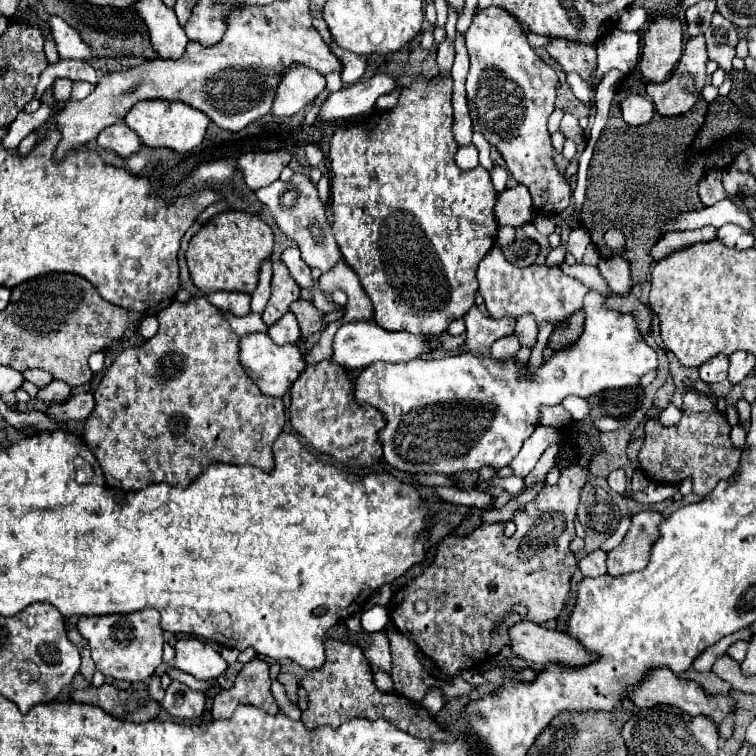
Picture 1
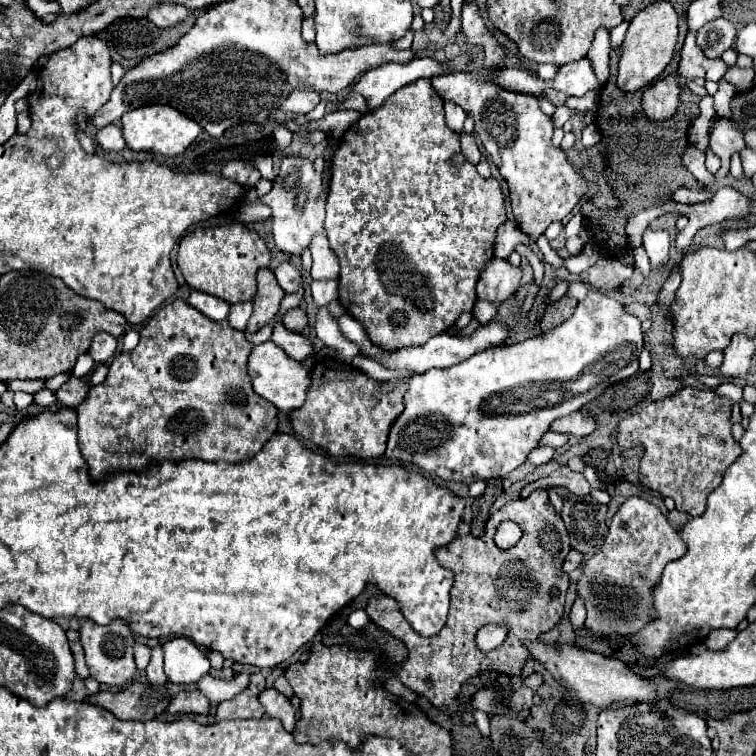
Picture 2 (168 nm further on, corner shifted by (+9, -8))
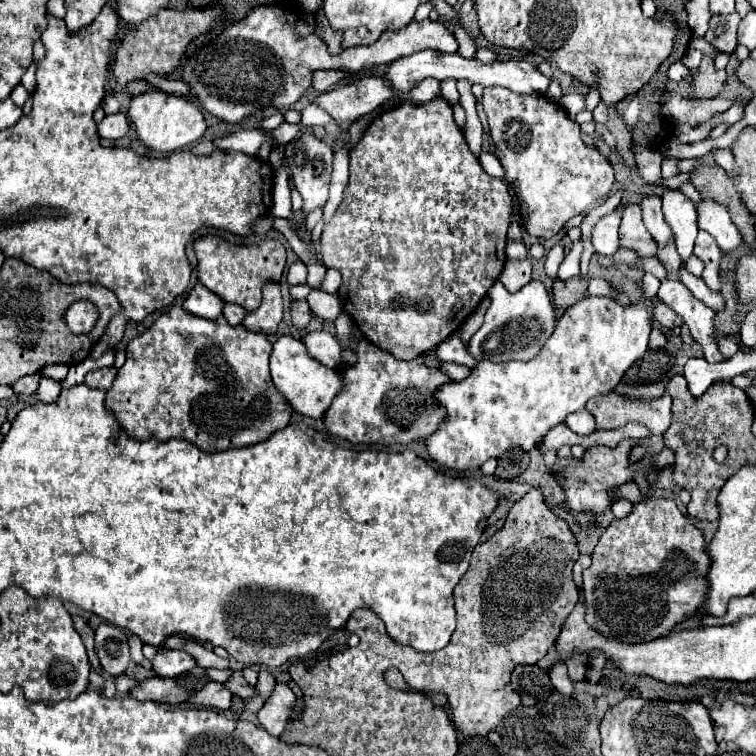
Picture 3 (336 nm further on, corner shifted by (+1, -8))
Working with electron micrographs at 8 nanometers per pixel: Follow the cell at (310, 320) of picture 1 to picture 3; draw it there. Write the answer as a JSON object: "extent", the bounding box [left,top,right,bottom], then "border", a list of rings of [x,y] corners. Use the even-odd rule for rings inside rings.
{"extent":[291,300,311,328],"border":[[[305,300],[291,302],[291,322],[293,322],[293,326],[307,328],[309,320],[311,320],[311,310],[309,310],[307,302]]]}

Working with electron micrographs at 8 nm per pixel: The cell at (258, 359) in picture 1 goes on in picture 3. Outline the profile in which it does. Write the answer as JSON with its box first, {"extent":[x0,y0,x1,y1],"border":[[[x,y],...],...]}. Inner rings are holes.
{"extent":[271,336,345,418],"border":[[[281,336],[273,344],[271,352],[271,378],[279,392],[287,398],[287,402],[293,406],[295,412],[309,416],[309,418],[323,418],[329,410],[333,398],[345,388],[343,374],[335,368],[327,368],[319,364],[319,360],[311,358],[307,354],[307,348],[301,340],[293,336]]]}

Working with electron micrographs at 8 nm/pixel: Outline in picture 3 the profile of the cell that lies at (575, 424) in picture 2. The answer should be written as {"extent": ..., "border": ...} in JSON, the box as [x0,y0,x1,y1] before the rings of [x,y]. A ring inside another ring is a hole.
{"extent":[587,392,671,434],"border":[[[615,392],[591,398],[587,410],[597,420],[597,430],[613,430],[627,422],[641,422],[653,434],[663,434],[671,424],[671,396],[663,394],[653,400],[627,398]]]}

